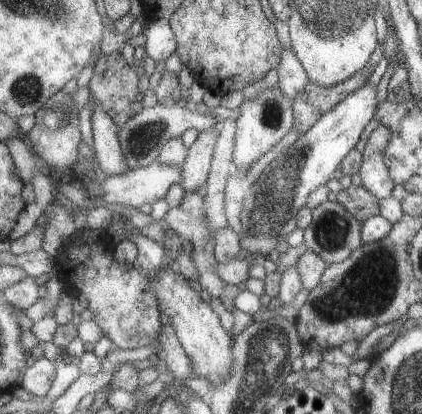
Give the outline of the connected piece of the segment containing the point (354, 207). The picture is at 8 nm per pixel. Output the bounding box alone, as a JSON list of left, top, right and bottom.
[337,185,381,223]

